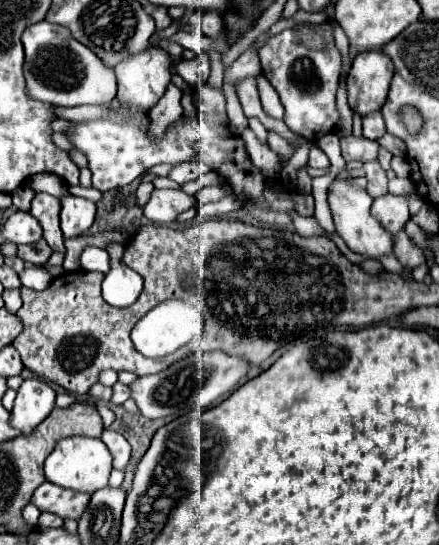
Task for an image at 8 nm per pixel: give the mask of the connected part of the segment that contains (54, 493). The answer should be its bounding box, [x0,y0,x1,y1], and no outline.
[31,482,91,520]

